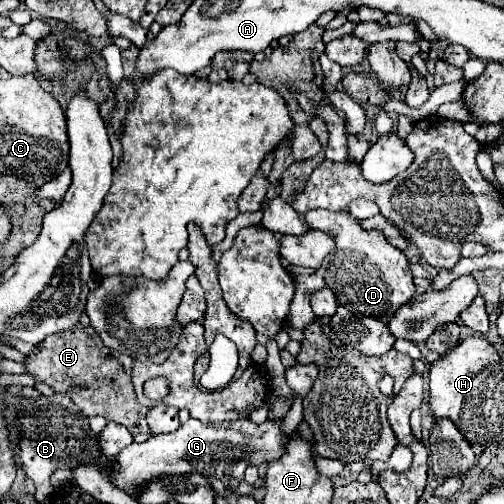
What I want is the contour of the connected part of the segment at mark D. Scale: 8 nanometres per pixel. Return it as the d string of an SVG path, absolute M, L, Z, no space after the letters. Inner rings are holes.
M311 210L305 218L309 226L317 226L335 240L335 250L321 264L321 274L327 288L337 296L337 302L349 308L349 312L355 312L357 316L389 318L415 296L409 260L399 248L393 248L381 232L363 230L347 212Z

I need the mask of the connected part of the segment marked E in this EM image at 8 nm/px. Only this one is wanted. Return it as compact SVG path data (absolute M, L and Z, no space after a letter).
M77 322L69 332L47 336L41 344L37 344L37 352L25 358L23 366L37 382L45 382L55 392L71 396L85 416L103 416L123 424L133 436L139 432L151 436L145 420L147 408L137 402L131 382L133 360L117 350L107 348L91 324L85 328L81 322Z

